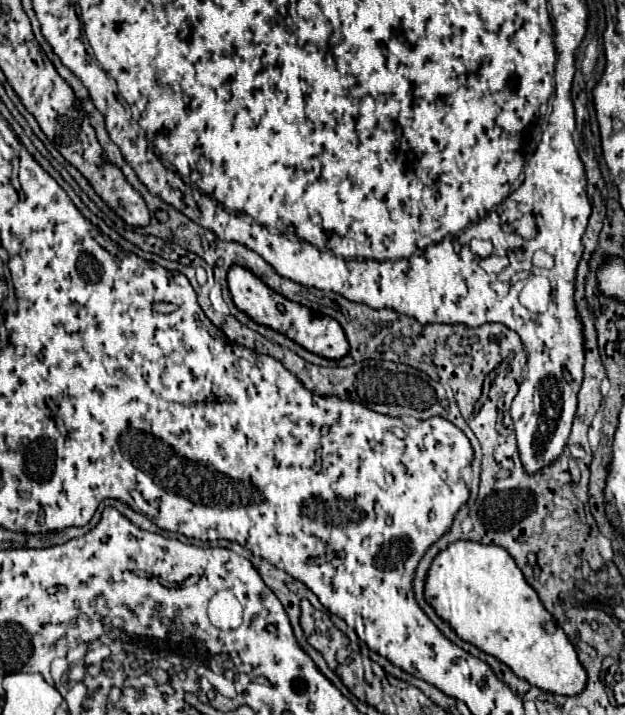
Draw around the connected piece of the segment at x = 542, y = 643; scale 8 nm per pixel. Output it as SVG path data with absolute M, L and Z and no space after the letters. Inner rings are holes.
M474 541L450 543L434 557L428 569L424 583L424 599L432 605L436 615L454 629L454 633L462 641L496 657L498 661L508 665L516 673L516 677L526 679L530 685L536 685L542 691L550 691L556 695L578 695L580 691L584 691L586 671L580 665L572 643L560 627L554 633L544 631L544 621L552 621L552 615L544 609L536 591L526 583L522 571L518 571L518 565L514 563L514 559L510 559L506 549Z

